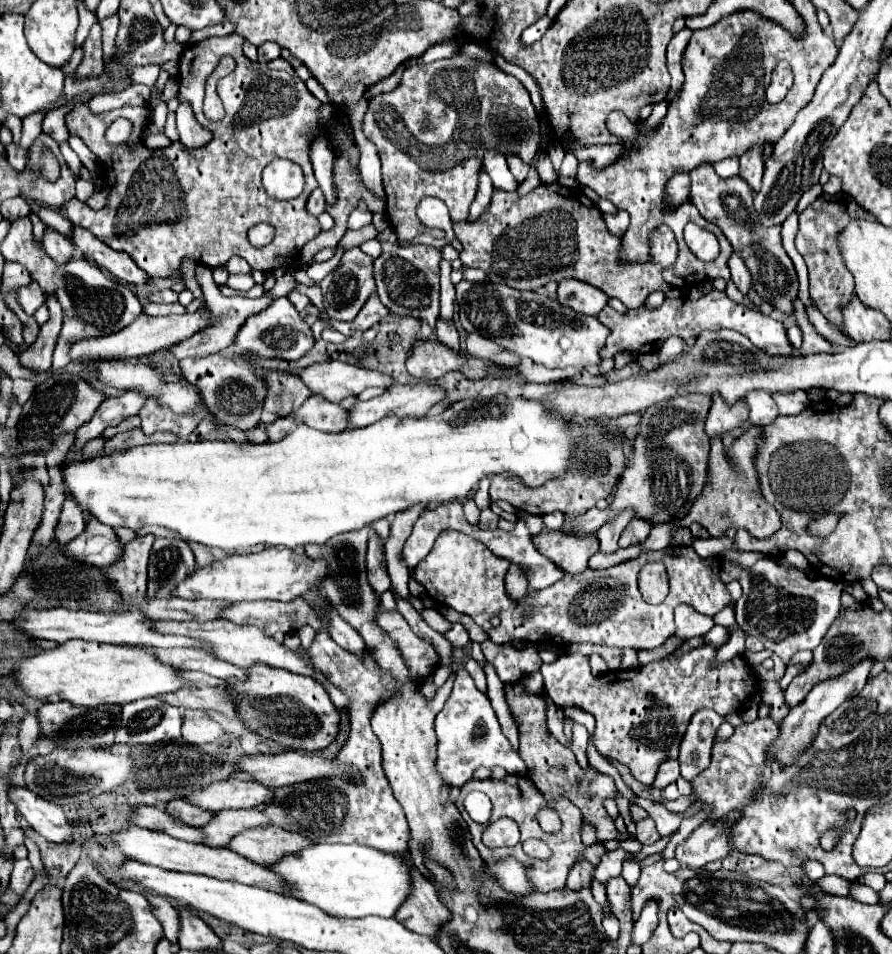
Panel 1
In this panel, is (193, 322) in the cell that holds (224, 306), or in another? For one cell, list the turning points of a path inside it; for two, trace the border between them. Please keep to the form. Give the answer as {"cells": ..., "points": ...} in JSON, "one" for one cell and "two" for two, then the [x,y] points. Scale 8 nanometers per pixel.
{"cells":"two","points":[[169,350],[173,345],[190,339],[193,335],[212,327],[216,323],[216,317],[208,308]]}

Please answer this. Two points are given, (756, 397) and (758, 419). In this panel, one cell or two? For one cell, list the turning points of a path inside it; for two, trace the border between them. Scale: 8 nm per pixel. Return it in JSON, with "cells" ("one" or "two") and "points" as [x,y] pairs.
{"cells":"one","points":[[757,408]]}

